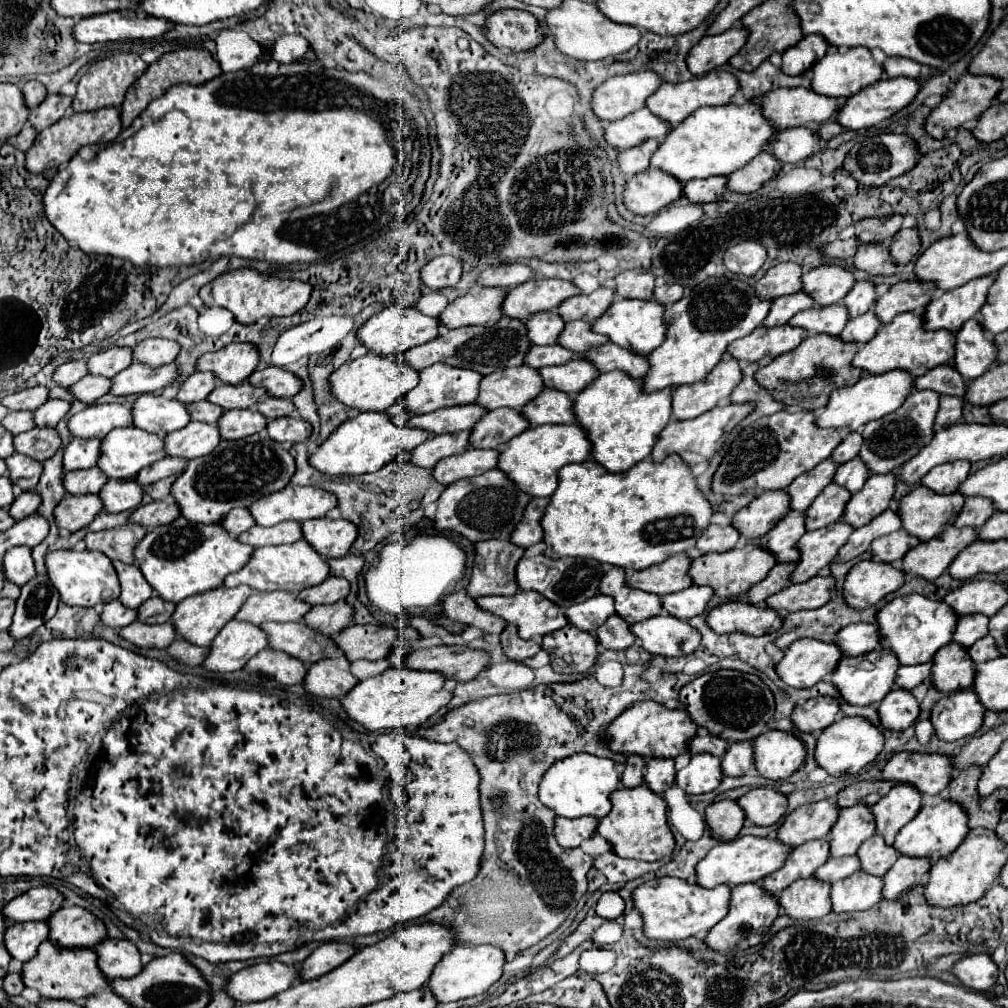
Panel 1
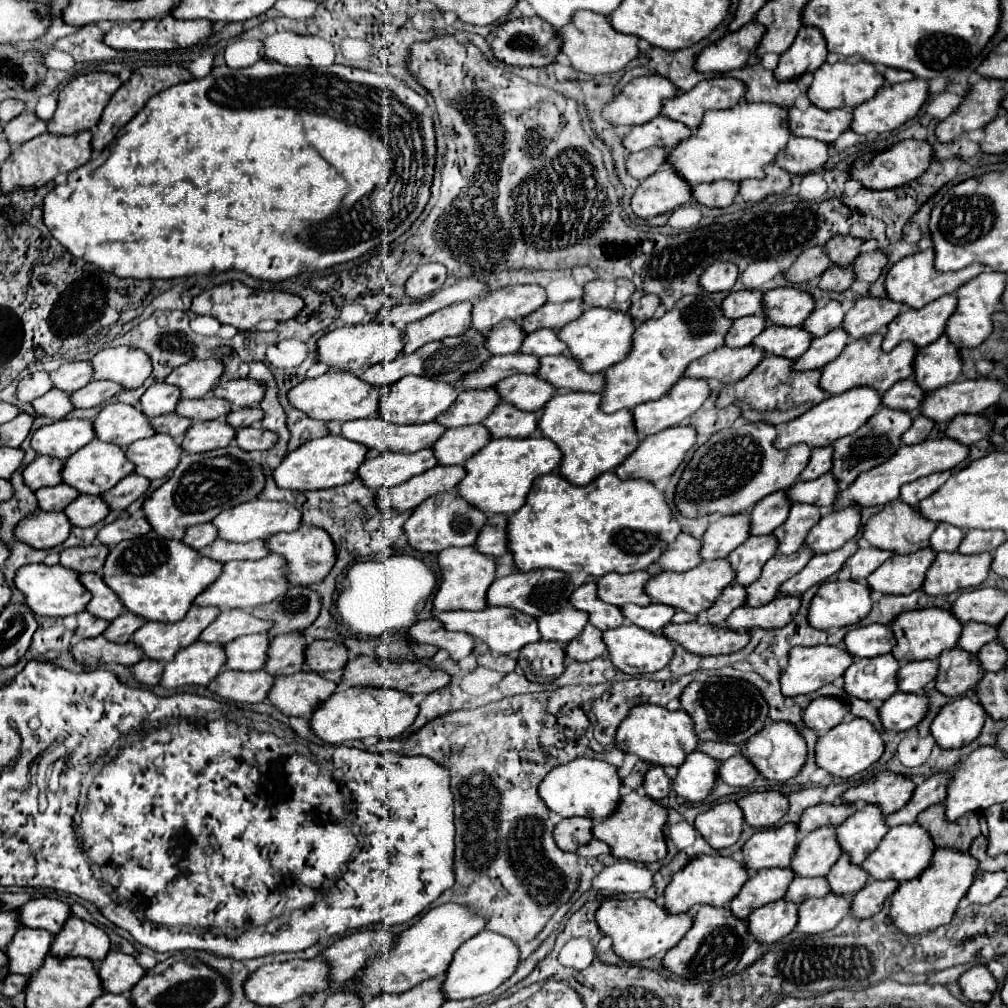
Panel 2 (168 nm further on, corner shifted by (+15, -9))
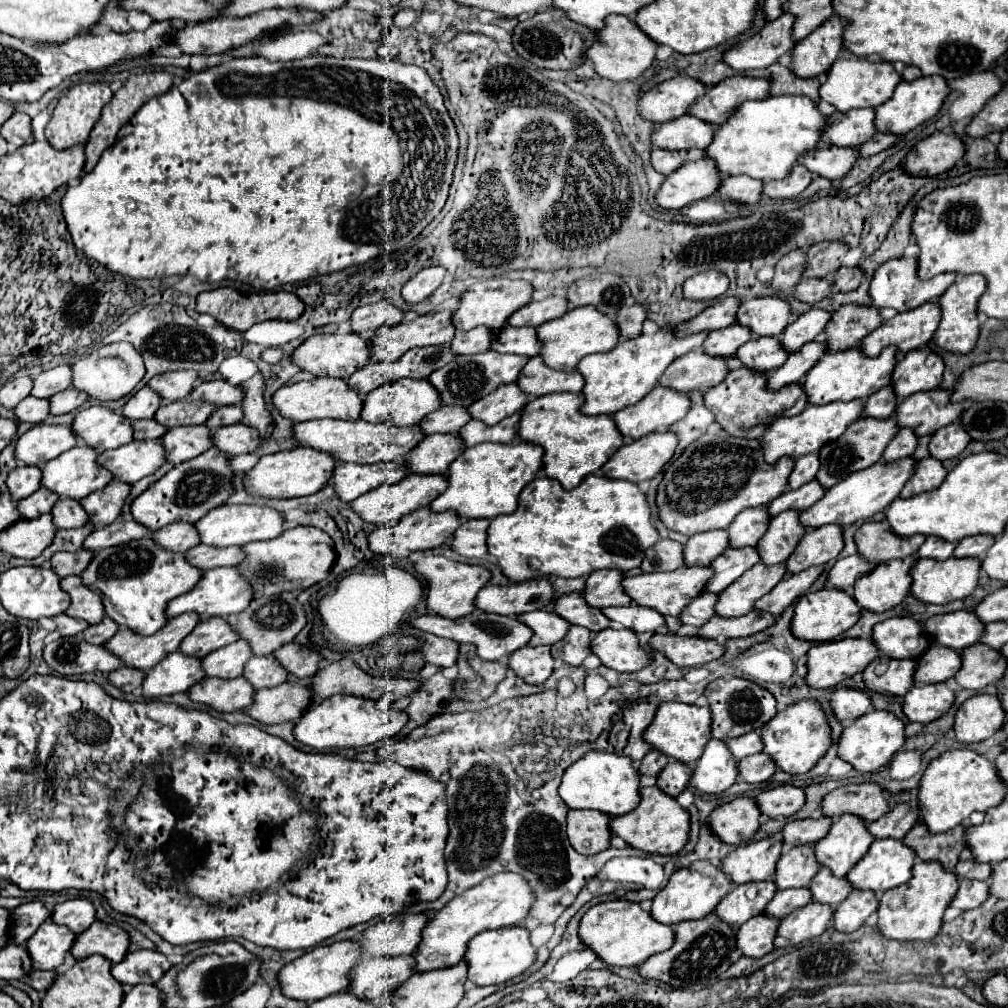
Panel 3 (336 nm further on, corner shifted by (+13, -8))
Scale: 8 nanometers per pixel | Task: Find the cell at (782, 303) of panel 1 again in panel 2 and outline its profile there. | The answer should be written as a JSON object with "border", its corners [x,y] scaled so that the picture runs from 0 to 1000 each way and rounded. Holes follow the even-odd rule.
{"border":[[[746,313],[738,316],[730,316],[718,334],[718,342],[732,346],[746,340],[750,332],[754,332],[760,324],[760,316],[756,313]]]}

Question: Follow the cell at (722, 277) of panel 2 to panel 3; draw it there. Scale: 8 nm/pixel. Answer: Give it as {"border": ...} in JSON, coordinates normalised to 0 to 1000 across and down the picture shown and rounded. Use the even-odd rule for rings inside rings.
{"border":[[[714,268],[694,270],[679,280],[679,294],[690,298],[710,298],[724,284],[724,278]]]}

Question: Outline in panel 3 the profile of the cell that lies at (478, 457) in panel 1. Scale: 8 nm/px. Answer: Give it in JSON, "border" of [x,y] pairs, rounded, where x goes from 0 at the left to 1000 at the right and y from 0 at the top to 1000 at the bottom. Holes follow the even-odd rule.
{"border":[[[407,470],[407,474],[401,474],[395,480],[381,480],[381,482],[375,482],[375,484],[355,492],[349,498],[349,504],[363,518],[369,518],[369,520],[393,520],[393,518],[397,518],[399,512],[427,500],[431,494],[435,494],[435,490],[438,490],[438,486],[442,486],[442,472],[440,470],[421,470],[421,472]]]}

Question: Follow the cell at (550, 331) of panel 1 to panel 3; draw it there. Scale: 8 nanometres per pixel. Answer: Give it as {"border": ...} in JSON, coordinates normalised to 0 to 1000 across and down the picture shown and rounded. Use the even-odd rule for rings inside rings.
{"border":[[[474,323],[466,329],[462,329],[460,333],[450,333],[450,337],[446,339],[446,345],[452,351],[476,351],[476,349],[484,349],[486,347],[486,339],[490,337],[490,331],[486,325],[482,323]]]}

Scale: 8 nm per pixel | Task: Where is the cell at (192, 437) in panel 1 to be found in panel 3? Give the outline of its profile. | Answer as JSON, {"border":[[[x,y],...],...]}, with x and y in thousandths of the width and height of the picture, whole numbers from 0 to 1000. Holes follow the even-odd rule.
{"border":[[[131,437],[119,444],[103,446],[97,452],[97,460],[107,464],[117,476],[133,480],[165,460],[165,446],[159,437]]]}

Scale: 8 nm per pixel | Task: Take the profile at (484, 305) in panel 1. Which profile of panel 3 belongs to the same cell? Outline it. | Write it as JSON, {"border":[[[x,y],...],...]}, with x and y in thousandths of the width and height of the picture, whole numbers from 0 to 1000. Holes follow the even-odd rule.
{"border":[[[438,308],[433,312],[413,313],[403,321],[379,323],[369,335],[369,355],[391,359],[413,343],[446,341],[452,327],[448,312],[448,308]]]}

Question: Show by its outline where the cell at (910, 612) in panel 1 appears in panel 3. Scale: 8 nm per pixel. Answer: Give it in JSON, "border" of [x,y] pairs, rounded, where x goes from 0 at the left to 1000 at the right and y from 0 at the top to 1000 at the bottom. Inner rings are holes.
{"border":[[[958,605],[923,611],[917,617],[917,621],[919,621],[919,627],[923,631],[927,631],[927,635],[933,641],[938,641],[938,643],[944,643],[950,647],[964,639],[948,639],[948,637],[966,637],[968,639],[976,625],[976,619],[968,613],[968,609],[958,607]]]}

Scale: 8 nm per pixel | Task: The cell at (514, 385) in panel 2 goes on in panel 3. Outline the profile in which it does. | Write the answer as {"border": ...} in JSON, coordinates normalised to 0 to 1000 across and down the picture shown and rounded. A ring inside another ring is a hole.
{"border":[[[508,379],[502,383],[494,383],[494,387],[470,399],[464,405],[464,409],[468,411],[468,415],[478,417],[484,423],[488,423],[500,417],[502,413],[520,407],[522,401],[524,401],[524,391],[518,391],[518,387],[514,387],[514,381]]]}

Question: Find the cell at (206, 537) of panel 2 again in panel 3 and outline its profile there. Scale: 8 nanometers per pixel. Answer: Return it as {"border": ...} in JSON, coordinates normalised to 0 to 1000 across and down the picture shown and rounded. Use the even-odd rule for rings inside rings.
{"border":[[[173,518],[157,528],[151,528],[151,534],[165,546],[171,548],[185,548],[198,540],[198,530],[192,520],[187,518]]]}

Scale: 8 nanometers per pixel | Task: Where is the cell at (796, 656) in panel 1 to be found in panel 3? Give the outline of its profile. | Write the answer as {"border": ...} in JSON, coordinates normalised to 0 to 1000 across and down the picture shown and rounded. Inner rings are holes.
{"border":[[[833,633],[825,637],[813,637],[808,639],[800,649],[802,667],[798,675],[804,683],[827,683],[835,675],[855,667],[861,661],[861,657],[865,657],[869,651],[871,651],[869,641],[857,633]]]}

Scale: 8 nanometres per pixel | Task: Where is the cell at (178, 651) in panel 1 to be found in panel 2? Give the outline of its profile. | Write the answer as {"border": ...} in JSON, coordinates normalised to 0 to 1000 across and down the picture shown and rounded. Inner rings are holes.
{"border":[[[141,654],[129,662],[131,672],[141,680],[157,680],[159,676],[159,658],[151,658],[151,654]]]}

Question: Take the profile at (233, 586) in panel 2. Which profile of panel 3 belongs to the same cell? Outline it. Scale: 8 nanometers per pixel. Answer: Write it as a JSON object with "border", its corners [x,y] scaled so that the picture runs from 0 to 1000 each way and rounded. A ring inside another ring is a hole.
{"border":[[[218,562],[212,565],[204,565],[200,575],[194,579],[194,583],[173,593],[165,607],[169,613],[183,607],[198,607],[202,611],[228,611],[228,609],[244,605],[250,593],[252,593],[252,585],[248,585],[248,577],[238,573],[238,565],[232,562]]]}

